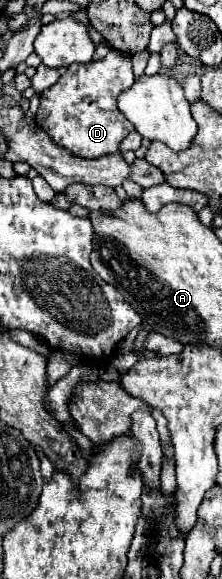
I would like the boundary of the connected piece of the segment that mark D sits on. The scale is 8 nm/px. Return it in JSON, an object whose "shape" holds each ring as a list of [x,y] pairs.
{"shape":[[[111,49],[101,61],[75,63],[67,67],[65,75],[61,75],[53,87],[41,93],[35,121],[51,135],[55,143],[69,149],[77,157],[95,159],[99,155],[111,155],[119,149],[125,135],[135,129],[133,123],[127,121],[127,117],[123,117],[117,109],[117,95],[131,87],[133,81],[135,75],[131,69],[131,57],[115,49]]]}

